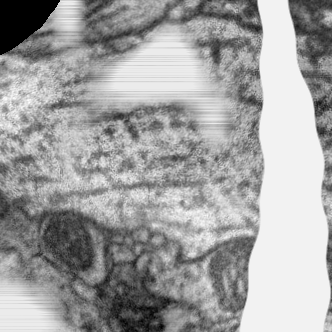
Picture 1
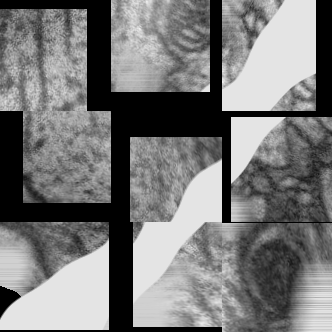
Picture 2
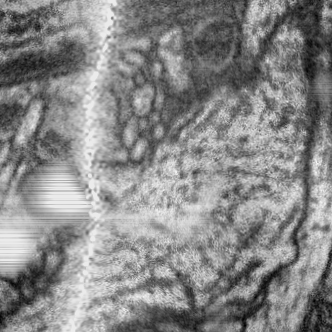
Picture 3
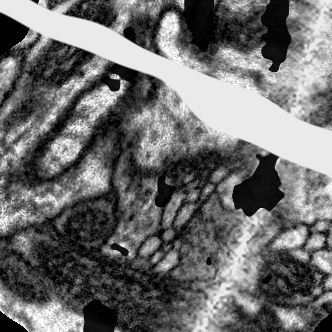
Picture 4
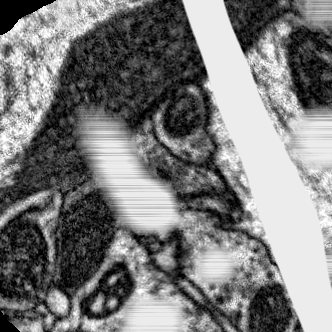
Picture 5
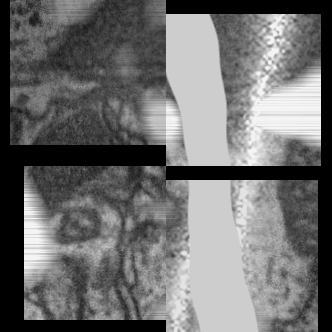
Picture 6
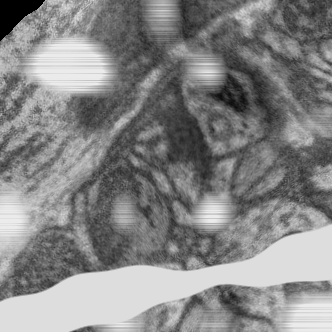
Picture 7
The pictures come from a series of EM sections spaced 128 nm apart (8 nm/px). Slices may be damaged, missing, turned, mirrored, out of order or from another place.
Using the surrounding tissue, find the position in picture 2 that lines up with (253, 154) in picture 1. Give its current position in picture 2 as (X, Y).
(73, 73)

